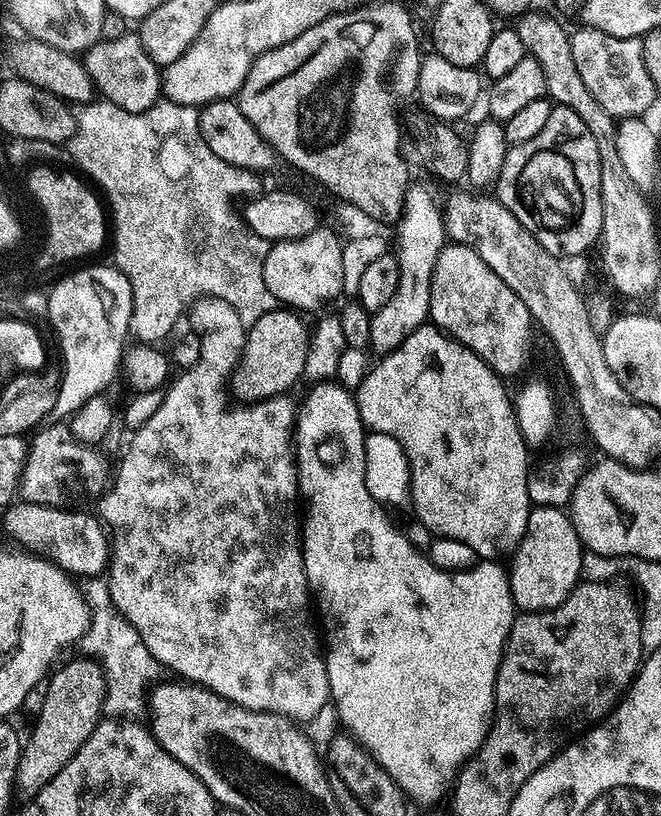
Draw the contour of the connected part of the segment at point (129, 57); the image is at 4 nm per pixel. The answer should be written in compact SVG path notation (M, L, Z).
M129 30L116 41L99 39L91 48L93 89L103 99L109 100L127 112L141 112L156 103L162 96L162 72L156 63L146 54L139 35Z

